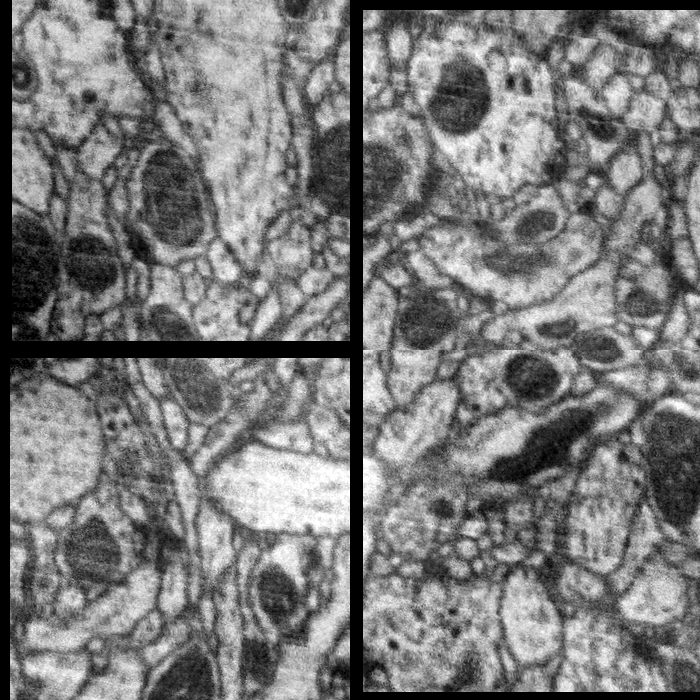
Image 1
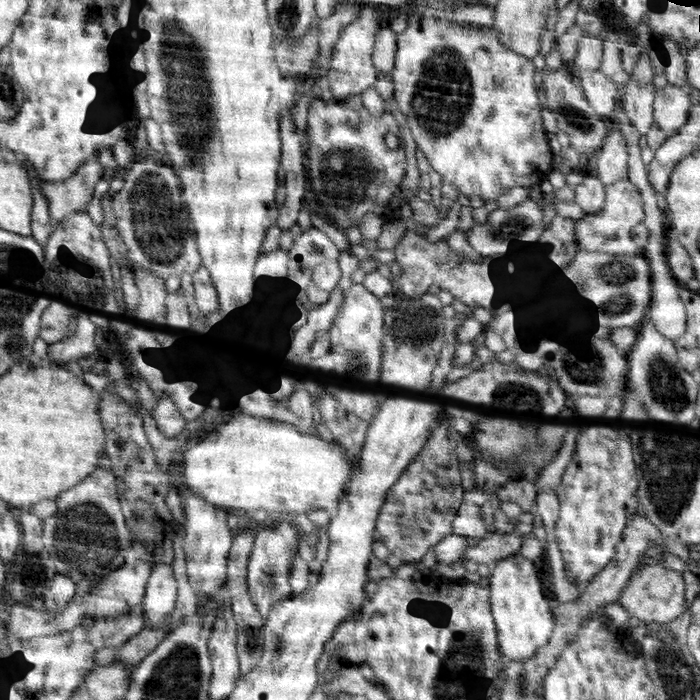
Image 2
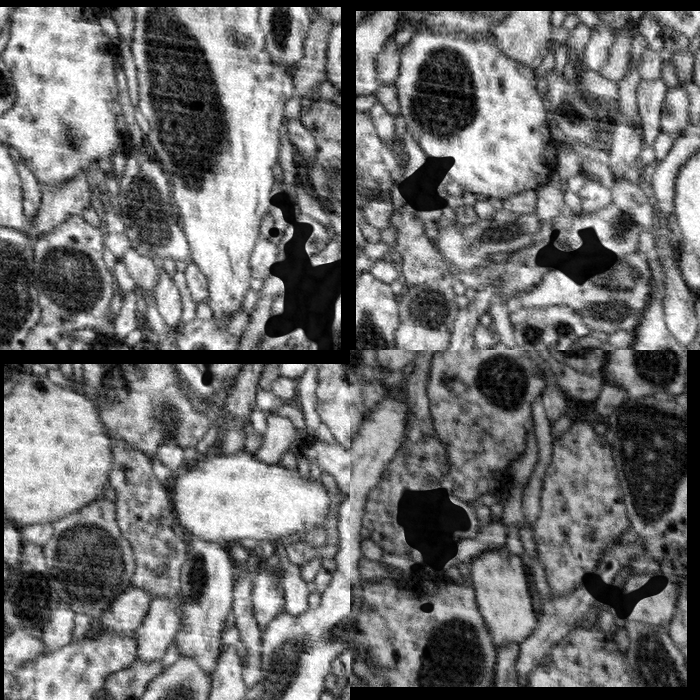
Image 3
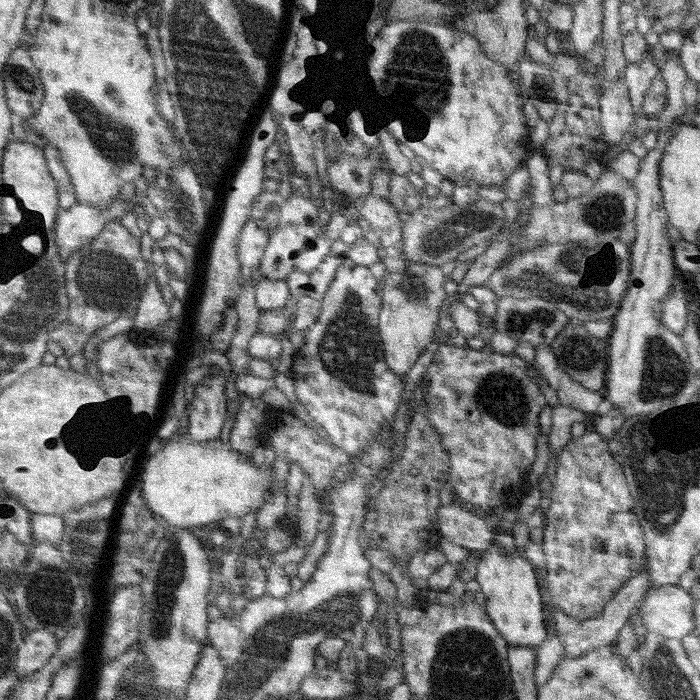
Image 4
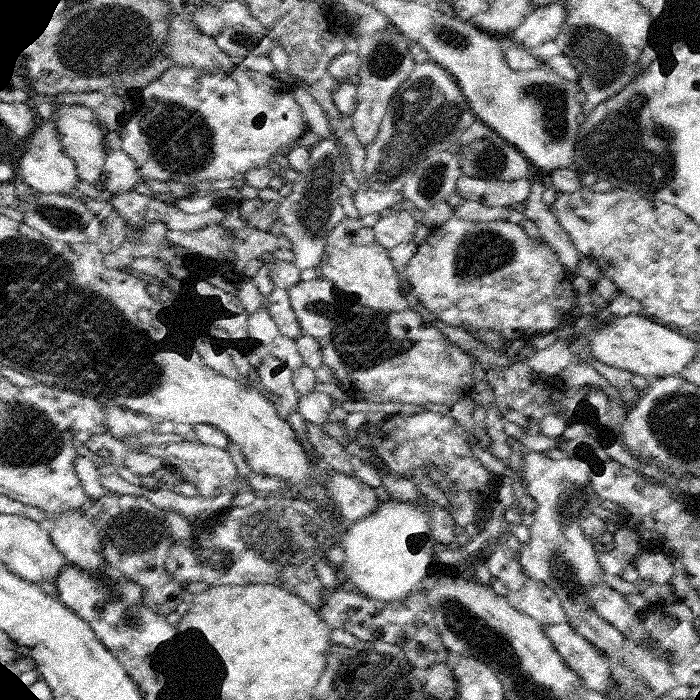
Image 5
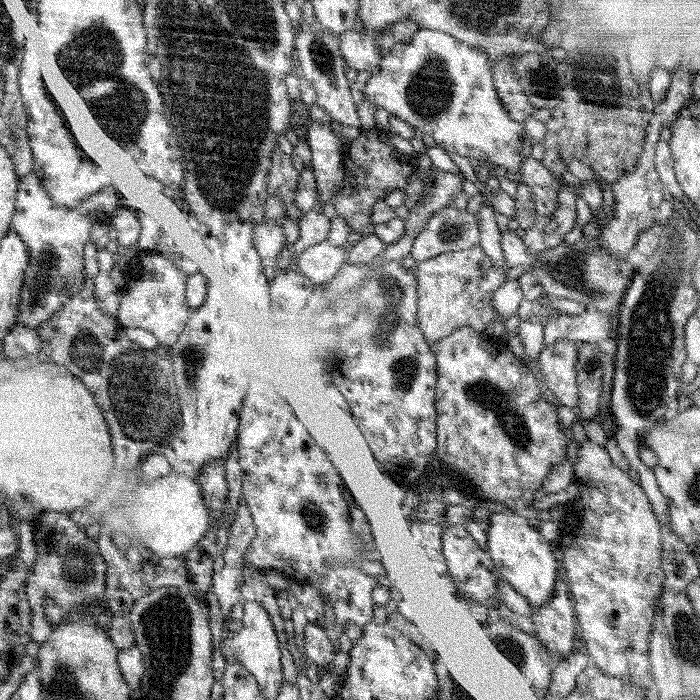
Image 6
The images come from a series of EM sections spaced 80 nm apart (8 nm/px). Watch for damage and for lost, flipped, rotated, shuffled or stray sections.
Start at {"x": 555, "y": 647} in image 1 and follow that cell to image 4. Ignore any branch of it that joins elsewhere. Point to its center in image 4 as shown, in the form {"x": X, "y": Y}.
{"x": 509, "y": 583}

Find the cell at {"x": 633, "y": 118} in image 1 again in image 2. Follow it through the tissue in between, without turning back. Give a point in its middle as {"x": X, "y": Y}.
{"x": 637, "y": 102}

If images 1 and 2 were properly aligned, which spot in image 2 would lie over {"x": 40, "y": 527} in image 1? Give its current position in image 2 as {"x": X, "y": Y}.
{"x": 32, "y": 513}

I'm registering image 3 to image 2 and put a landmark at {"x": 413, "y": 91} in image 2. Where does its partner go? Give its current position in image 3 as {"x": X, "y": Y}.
{"x": 420, "y": 96}

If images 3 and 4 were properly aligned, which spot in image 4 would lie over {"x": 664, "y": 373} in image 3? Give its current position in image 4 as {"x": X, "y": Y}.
{"x": 673, "y": 385}

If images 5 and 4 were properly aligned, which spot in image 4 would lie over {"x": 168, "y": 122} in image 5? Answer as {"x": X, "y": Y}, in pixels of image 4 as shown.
{"x": 420, "y": 67}

